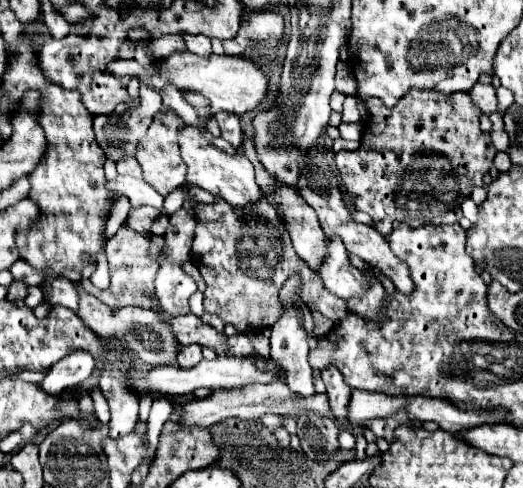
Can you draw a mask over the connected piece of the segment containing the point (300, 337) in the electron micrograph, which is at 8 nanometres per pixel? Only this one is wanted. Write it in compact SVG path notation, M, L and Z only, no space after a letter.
M293 276L291 280L287 280L287 284L283 286L281 290L281 300L283 300L283 316L277 320L277 324L271 328L271 358L275 362L279 362L283 366L283 370L287 372L287 378L285 378L285 384L289 386L291 392L307 398L307 396L313 396L315 394L315 386L313 386L313 370L311 366L307 364L307 354L309 354L309 344L307 344L307 332L301 324L301 320L297 318L297 310L293 302L293 298L297 296L297 288L299 288L301 280L299 276Z

